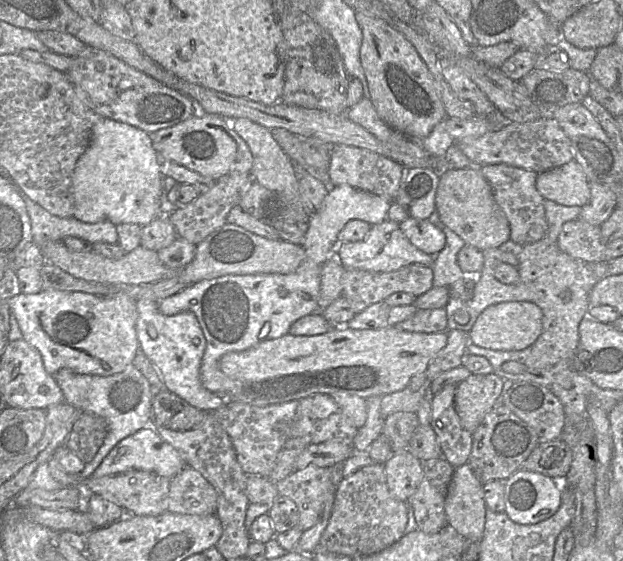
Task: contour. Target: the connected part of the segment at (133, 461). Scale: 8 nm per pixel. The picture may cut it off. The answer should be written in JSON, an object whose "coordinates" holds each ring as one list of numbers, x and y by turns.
{"coordinates":[[152,426,140,429,121,440,94,470,92,477,119,474,131,469,154,472,160,476,173,478,186,466,179,452,162,439]]}

